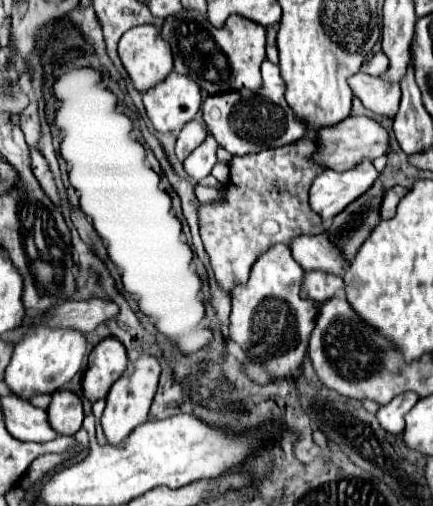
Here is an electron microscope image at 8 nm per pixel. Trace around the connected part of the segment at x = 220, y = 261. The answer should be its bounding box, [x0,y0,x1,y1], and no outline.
[199,137,325,295]

